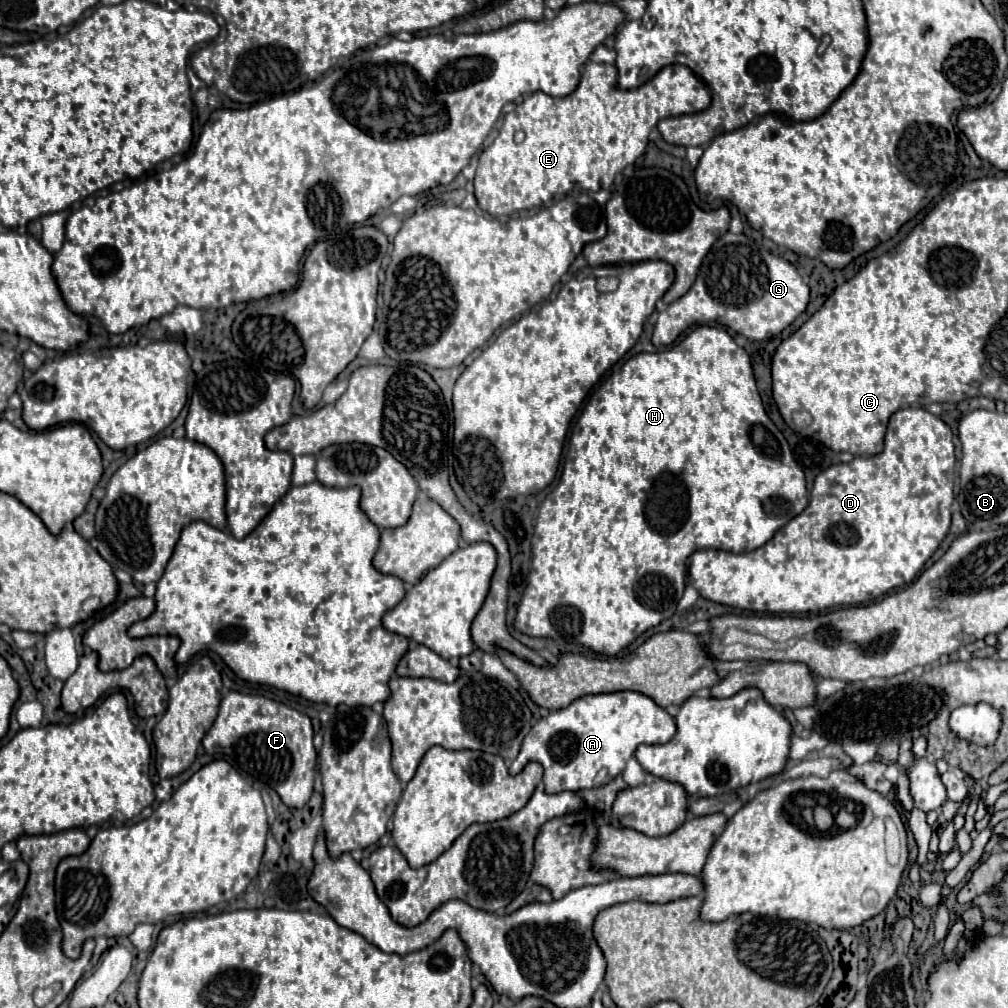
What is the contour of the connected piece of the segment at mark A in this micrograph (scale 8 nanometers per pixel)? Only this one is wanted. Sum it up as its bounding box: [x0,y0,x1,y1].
[509,692,675,792]

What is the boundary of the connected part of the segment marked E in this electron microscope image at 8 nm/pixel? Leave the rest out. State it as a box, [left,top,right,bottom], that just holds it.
[475,62,709,216]

